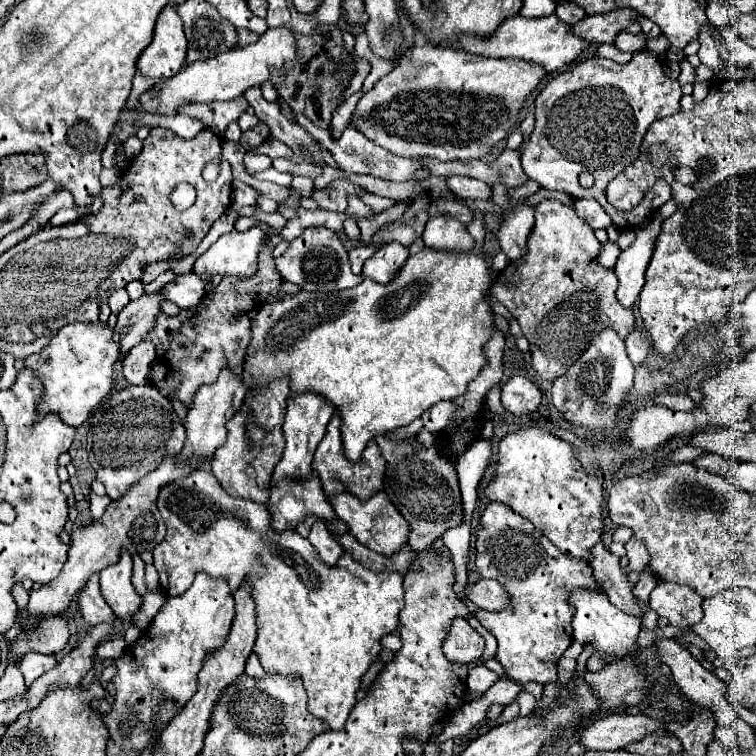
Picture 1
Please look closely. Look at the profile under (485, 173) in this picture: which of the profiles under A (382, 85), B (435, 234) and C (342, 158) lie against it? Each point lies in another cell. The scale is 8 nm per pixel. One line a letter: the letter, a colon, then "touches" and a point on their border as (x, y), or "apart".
A: touches (450, 160)
B: apart
C: touches (423, 163)

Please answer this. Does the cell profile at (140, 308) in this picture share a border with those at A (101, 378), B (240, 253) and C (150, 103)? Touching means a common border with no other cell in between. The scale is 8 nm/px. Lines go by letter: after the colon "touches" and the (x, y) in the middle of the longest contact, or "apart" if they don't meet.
A: touches (119, 343)
B: apart
C: apart

